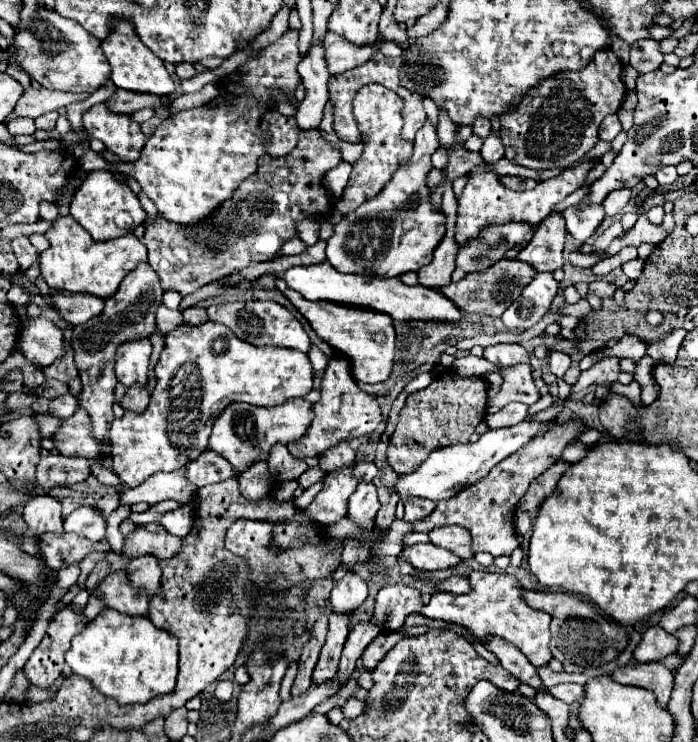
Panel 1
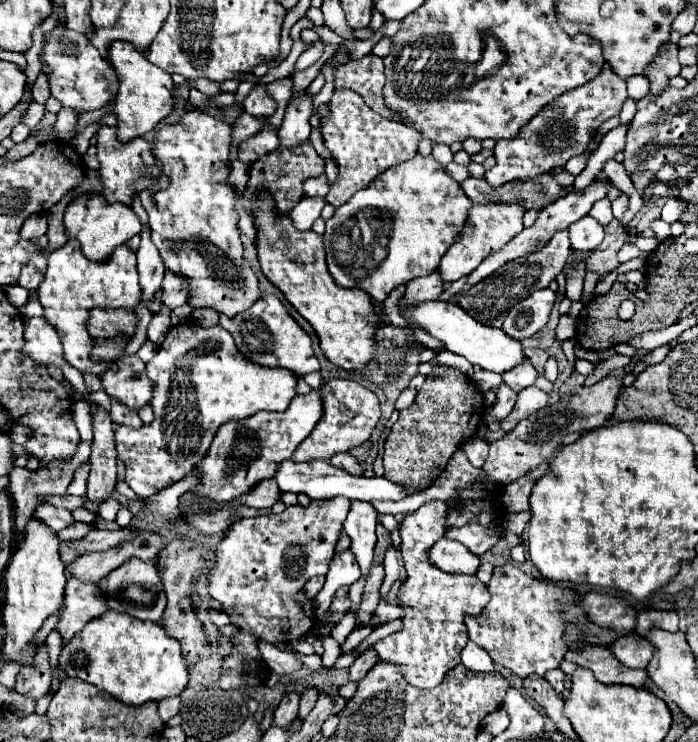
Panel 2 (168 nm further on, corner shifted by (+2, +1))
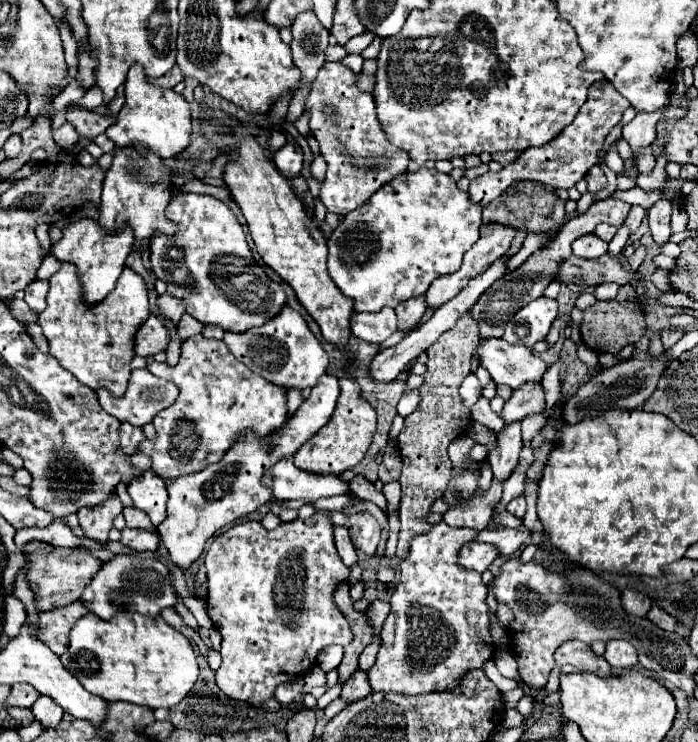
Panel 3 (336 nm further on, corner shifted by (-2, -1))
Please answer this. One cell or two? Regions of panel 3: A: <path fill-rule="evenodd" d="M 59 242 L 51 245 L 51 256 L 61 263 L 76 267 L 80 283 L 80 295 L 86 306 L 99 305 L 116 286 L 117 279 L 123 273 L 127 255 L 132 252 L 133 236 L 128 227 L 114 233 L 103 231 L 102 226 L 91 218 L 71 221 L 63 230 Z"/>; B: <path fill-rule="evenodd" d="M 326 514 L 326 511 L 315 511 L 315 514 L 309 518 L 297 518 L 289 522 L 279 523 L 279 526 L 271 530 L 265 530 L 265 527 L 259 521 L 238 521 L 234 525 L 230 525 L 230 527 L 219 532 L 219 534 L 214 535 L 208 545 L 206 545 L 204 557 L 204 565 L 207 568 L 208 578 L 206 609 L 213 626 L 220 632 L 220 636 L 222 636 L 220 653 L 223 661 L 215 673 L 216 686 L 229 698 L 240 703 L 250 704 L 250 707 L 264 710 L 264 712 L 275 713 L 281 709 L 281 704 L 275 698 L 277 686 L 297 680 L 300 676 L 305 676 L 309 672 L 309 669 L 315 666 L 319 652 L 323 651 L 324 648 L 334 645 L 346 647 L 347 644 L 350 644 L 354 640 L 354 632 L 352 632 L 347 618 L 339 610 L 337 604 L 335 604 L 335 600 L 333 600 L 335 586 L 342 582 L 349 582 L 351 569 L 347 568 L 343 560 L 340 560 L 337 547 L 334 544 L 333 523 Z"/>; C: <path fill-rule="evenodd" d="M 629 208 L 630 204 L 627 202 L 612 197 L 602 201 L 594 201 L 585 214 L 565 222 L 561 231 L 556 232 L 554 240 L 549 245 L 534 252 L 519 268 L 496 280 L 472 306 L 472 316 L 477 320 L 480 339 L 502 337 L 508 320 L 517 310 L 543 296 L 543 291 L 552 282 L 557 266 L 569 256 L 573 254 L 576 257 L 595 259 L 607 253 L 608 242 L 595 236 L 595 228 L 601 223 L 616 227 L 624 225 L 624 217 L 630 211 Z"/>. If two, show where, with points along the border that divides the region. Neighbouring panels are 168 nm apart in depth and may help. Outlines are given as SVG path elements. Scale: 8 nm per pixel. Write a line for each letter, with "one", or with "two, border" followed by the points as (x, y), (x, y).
A: one
B: one
C: two, border (593, 233), (586, 233), (576, 239), (571, 244), (572, 253)

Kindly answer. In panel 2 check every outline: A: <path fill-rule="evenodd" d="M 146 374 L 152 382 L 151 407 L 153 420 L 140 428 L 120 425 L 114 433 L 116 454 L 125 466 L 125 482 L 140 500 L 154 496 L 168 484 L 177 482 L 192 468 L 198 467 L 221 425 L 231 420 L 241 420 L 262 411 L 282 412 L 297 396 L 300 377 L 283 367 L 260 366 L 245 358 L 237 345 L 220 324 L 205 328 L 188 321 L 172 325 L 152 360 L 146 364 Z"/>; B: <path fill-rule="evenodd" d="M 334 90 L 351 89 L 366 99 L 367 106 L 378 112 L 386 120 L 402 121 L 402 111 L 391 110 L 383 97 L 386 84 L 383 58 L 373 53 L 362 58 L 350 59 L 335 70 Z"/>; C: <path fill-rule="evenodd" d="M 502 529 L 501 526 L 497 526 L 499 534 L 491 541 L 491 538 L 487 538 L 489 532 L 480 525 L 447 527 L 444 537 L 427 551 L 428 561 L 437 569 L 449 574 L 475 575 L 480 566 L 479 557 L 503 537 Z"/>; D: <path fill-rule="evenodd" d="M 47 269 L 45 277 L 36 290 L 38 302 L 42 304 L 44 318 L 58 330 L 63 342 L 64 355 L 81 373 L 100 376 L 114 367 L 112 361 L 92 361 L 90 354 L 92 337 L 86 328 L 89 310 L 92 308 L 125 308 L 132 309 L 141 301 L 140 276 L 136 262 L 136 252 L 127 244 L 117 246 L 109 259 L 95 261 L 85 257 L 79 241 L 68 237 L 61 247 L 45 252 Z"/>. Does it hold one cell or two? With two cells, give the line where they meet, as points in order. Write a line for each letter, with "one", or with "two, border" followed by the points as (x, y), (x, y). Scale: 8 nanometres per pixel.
A: one
B: one
C: two, border (444, 537), (459, 541), (478, 557)
D: one

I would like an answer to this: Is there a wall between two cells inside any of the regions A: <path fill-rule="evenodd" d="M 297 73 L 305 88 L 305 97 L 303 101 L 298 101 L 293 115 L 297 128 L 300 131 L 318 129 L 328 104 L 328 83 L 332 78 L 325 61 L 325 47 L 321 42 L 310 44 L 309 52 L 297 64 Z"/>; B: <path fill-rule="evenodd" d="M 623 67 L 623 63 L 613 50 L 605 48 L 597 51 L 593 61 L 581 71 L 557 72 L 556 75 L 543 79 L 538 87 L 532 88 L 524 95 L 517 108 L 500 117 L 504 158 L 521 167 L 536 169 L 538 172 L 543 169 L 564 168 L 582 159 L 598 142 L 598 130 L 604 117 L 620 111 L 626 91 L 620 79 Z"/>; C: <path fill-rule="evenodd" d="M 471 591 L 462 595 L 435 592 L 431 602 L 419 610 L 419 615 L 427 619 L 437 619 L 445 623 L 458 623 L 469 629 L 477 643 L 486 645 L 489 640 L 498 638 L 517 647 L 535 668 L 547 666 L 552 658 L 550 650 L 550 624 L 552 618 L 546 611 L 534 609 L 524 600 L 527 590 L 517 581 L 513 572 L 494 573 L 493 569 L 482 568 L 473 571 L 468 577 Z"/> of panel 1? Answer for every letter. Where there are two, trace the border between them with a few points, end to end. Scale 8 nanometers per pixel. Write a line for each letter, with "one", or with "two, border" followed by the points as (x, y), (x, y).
A: one
B: one
C: one

